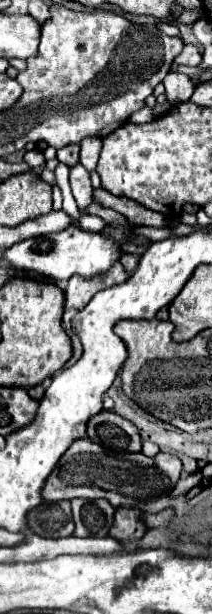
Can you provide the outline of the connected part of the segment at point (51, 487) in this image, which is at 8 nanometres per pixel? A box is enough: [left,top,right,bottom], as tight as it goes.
[42,439,182,509]

